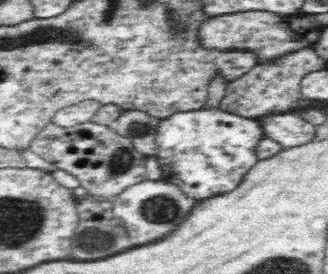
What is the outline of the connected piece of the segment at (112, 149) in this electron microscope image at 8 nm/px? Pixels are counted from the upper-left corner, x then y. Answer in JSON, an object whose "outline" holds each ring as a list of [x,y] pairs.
{"outline":[[[52,121],[40,131],[30,149],[36,151],[36,155],[44,157],[48,163],[52,163],[52,167],[64,169],[74,175],[80,181],[80,187],[88,191],[84,197],[94,197],[98,201],[114,199],[124,189],[138,185],[148,177],[144,167],[148,157],[136,151],[132,139],[120,137],[110,127],[92,121],[76,123],[70,129],[64,129]]]}

